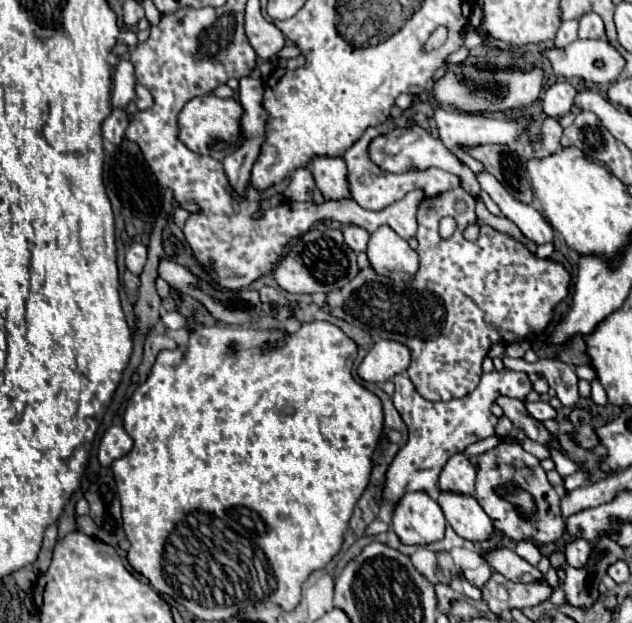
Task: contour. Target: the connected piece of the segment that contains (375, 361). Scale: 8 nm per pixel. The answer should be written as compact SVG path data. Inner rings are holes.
M380 340L366 354L358 366L358 376L366 382L386 382L396 374L406 372L410 364L410 350L400 342Z

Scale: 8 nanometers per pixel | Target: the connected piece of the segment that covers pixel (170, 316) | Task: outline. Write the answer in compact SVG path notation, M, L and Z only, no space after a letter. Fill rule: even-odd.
M177 311L163 313L160 321L165 331L179 330L185 325L185 318Z

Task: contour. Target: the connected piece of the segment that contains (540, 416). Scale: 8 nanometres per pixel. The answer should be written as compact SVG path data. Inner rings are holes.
M538 400L538 402L528 402L528 404L526 404L526 410L530 412L530 416L534 416L534 418L540 420L540 422L550 420L550 418L556 418L556 410L554 410L548 402L542 402L542 400Z

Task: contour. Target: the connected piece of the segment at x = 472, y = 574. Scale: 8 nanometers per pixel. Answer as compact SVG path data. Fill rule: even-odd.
M478 566L478 568L472 568L472 570L464 570L464 578L466 578L472 586L482 588L482 586L488 582L488 578L490 578L490 568Z

